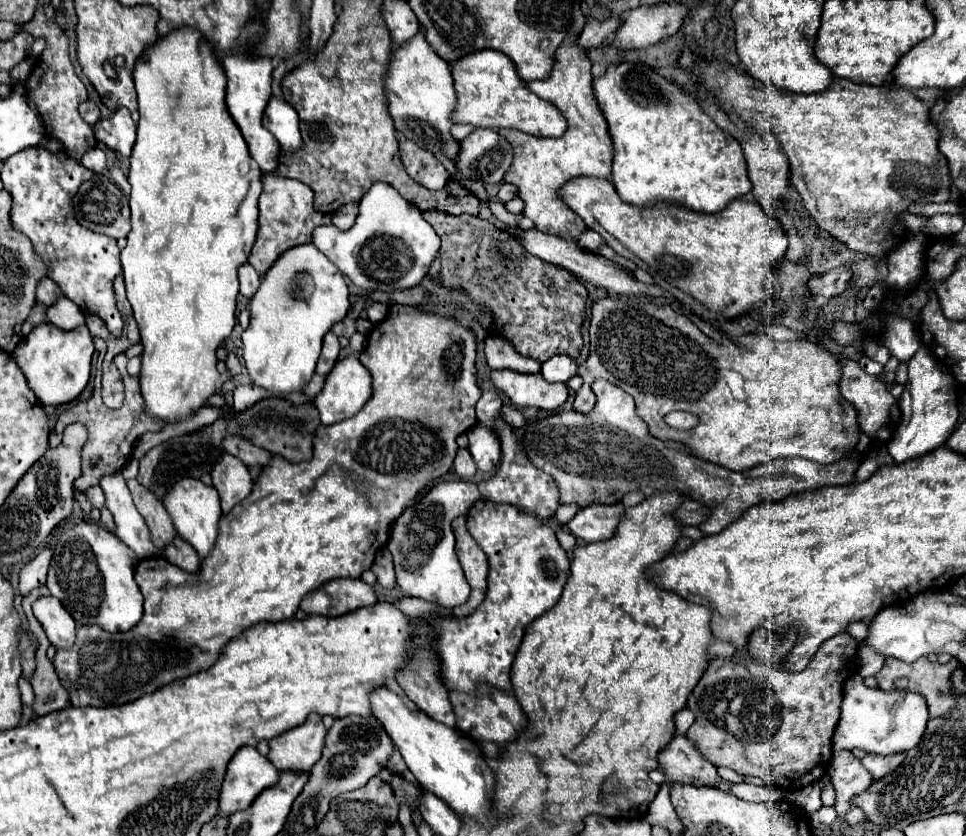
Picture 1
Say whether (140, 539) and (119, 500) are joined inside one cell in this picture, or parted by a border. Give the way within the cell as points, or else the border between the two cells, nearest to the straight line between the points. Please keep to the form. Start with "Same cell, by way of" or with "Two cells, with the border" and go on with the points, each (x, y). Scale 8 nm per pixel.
Same cell, by way of (138, 544)

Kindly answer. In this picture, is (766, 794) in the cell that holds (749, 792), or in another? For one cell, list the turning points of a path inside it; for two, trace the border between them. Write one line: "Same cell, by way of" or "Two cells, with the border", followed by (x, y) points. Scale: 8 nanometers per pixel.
Same cell, by way of (758, 790)

